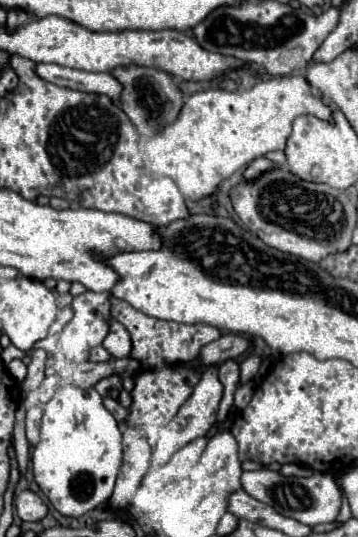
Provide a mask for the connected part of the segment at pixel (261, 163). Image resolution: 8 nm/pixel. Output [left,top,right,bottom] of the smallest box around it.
[244,157,274,179]

